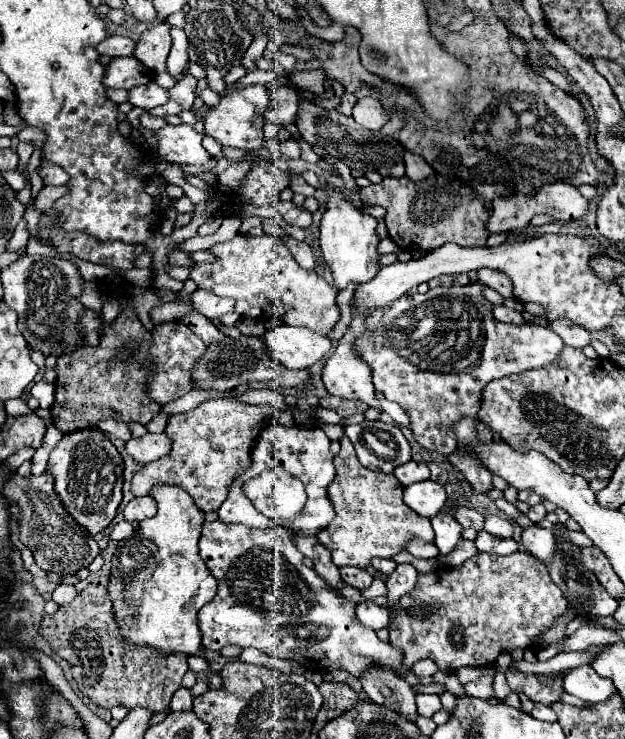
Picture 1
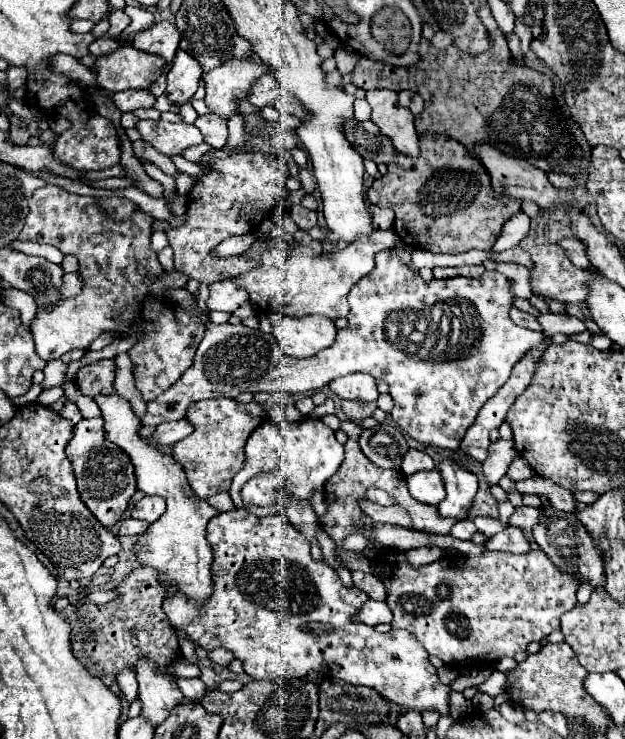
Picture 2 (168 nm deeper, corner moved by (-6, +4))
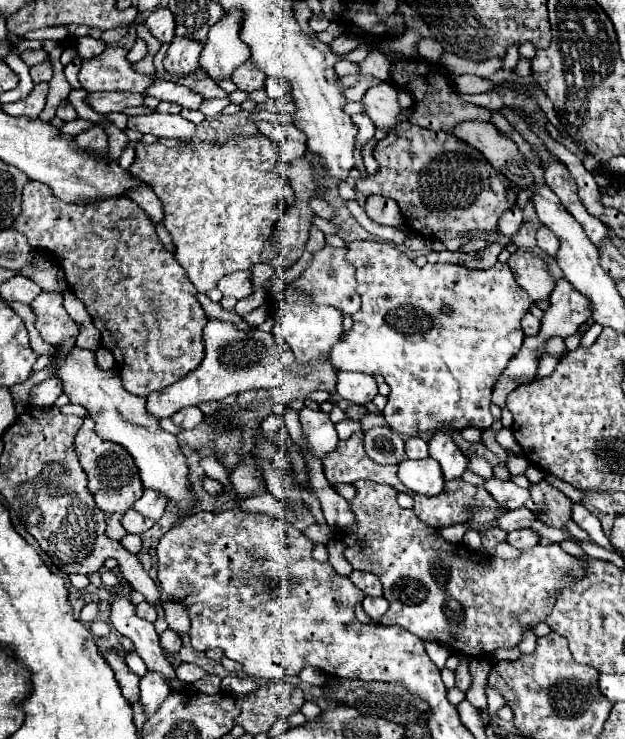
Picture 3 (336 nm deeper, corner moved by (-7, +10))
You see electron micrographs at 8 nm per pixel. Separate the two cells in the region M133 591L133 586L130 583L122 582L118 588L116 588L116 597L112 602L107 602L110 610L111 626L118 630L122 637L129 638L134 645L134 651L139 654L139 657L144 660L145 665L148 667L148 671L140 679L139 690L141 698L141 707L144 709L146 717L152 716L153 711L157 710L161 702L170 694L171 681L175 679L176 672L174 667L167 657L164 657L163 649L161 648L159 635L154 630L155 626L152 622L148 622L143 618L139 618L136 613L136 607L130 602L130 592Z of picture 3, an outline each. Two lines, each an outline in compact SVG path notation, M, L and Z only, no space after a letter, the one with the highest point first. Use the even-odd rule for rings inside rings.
M122 582L116 588L114 600L107 602L111 626L118 630L122 637L129 638L133 642L134 651L144 660L148 670L164 674L170 684L176 677L174 667L168 658L164 657L154 624L137 616L136 607L130 602L132 591L133 586L130 583Z
M148 670L140 679L139 690L141 707L146 717L152 716L161 702L170 694L172 685L169 684L164 674L159 671Z

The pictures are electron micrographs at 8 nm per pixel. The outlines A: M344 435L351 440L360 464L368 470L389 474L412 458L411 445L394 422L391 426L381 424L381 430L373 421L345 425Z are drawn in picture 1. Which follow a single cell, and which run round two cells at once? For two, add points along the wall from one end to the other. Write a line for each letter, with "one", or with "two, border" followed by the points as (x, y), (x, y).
A: one

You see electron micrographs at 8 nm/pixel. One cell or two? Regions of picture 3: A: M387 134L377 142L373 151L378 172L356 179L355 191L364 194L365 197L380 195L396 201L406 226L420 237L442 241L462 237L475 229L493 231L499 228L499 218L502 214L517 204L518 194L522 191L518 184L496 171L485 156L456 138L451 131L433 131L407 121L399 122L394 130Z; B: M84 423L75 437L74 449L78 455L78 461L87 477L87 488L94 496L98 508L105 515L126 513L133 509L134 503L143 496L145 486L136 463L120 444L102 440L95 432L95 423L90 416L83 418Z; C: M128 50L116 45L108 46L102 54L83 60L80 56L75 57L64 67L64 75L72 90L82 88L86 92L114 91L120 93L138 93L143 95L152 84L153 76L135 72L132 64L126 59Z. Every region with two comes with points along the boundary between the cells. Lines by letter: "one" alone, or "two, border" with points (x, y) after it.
A: one
B: one
C: two, border (83, 60), (80, 63), (81, 67), (77, 74), (77, 79), (82, 87)

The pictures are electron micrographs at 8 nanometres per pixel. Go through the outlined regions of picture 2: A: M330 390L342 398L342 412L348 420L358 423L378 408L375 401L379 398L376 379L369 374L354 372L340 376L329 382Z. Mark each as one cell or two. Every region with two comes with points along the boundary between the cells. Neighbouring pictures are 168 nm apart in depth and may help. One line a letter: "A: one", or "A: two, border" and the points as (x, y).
A: two, border (343, 400), (360, 399), (364, 402), (374, 401)

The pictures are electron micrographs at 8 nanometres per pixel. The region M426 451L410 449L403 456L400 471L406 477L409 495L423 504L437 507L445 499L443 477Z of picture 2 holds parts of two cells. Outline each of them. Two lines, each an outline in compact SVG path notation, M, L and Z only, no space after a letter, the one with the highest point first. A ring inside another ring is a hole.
M410 449L403 456L400 471L403 472L404 477L411 477L415 475L415 472L433 471L436 467L435 464L426 451Z
M437 469L415 472L415 475L406 477L406 482L409 495L420 503L437 507L445 499L445 484Z

